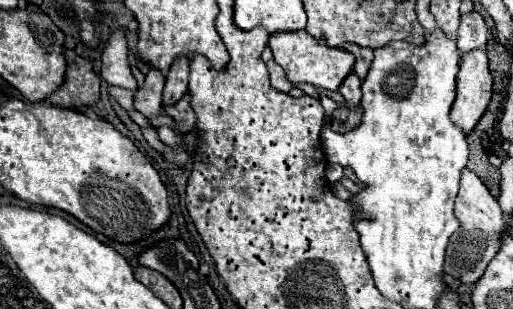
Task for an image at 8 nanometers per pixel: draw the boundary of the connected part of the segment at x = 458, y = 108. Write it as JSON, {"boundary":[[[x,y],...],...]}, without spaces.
{"boundary":[[[477,49],[461,55],[457,73],[457,97],[451,107],[451,121],[463,129],[463,133],[471,133],[487,111],[493,95],[491,87],[493,77],[487,67],[485,51]]]}

